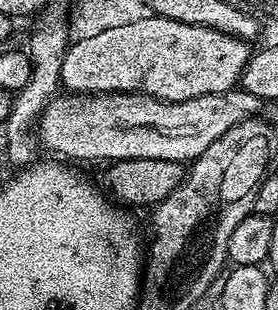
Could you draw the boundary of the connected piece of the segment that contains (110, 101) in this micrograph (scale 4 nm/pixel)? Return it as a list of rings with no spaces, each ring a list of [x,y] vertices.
[[[242,88],[227,89],[225,93],[211,93],[210,95],[202,95],[194,99],[186,99],[185,101],[160,101],[156,97],[146,97],[143,92],[134,93],[110,93],[107,95],[56,95],[48,103],[44,110],[41,111],[39,120],[34,126],[35,136],[38,138],[39,144],[44,145],[48,149],[53,149],[56,153],[61,153],[61,158],[76,161],[104,161],[103,163],[111,163],[114,161],[129,161],[130,159],[170,159],[181,163],[191,163],[197,157],[202,155],[202,151],[206,151],[206,147],[210,147],[210,143],[214,143],[214,139],[222,139],[222,135],[226,135],[226,131],[230,131],[230,127],[234,127],[238,123],[255,118],[256,113],[262,108],[260,98],[250,95]]]

